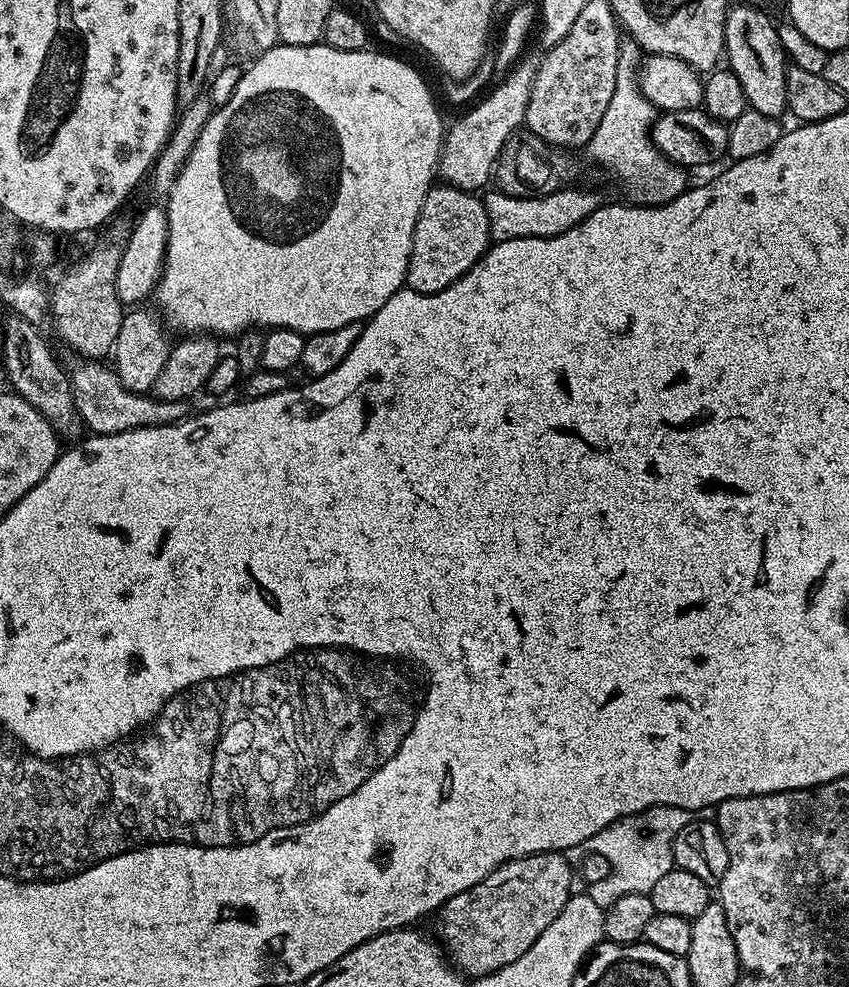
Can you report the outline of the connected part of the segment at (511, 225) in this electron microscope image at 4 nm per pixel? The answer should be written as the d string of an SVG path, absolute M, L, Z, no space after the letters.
M576 186L560 189L545 196L508 196L499 190L485 191L482 199L490 218L493 241L531 236L557 236L582 222L596 207L598 199L592 192L579 192Z

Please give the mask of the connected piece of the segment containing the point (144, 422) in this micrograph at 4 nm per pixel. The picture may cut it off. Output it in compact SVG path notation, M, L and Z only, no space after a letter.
M80 360L69 373L71 394L75 402L77 417L90 428L93 435L124 433L126 430L145 428L146 426L174 424L189 415L189 403L185 400L162 400L147 393L138 393L126 390L117 378L116 371L107 363L94 360Z

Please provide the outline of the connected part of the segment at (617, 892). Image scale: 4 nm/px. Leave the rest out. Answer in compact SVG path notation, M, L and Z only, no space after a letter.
M658 806L647 808L633 816L623 816L618 822L606 826L606 830L598 830L594 838L590 838L586 848L588 852L597 852L610 862L612 874L602 882L591 885L590 895L598 906L607 910L620 896L626 894L651 893L654 882L662 878L674 866L672 863L672 847L674 838L678 838L678 830L686 826L690 813L685 808Z

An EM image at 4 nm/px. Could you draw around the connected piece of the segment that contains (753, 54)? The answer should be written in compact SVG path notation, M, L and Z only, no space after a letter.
M733 3L724 14L724 51L727 67L738 74L738 82L742 82L742 90L746 90L749 109L767 116L783 117L788 106L786 74L790 61L784 55L777 21L772 21L752 4Z

